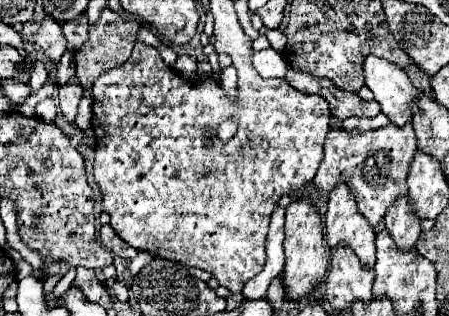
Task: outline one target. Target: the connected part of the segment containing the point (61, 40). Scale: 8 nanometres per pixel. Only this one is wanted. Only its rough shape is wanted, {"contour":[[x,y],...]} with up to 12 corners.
{"contour":[[46,16],[36,30],[36,44],[50,62],[66,50],[62,26]]}

